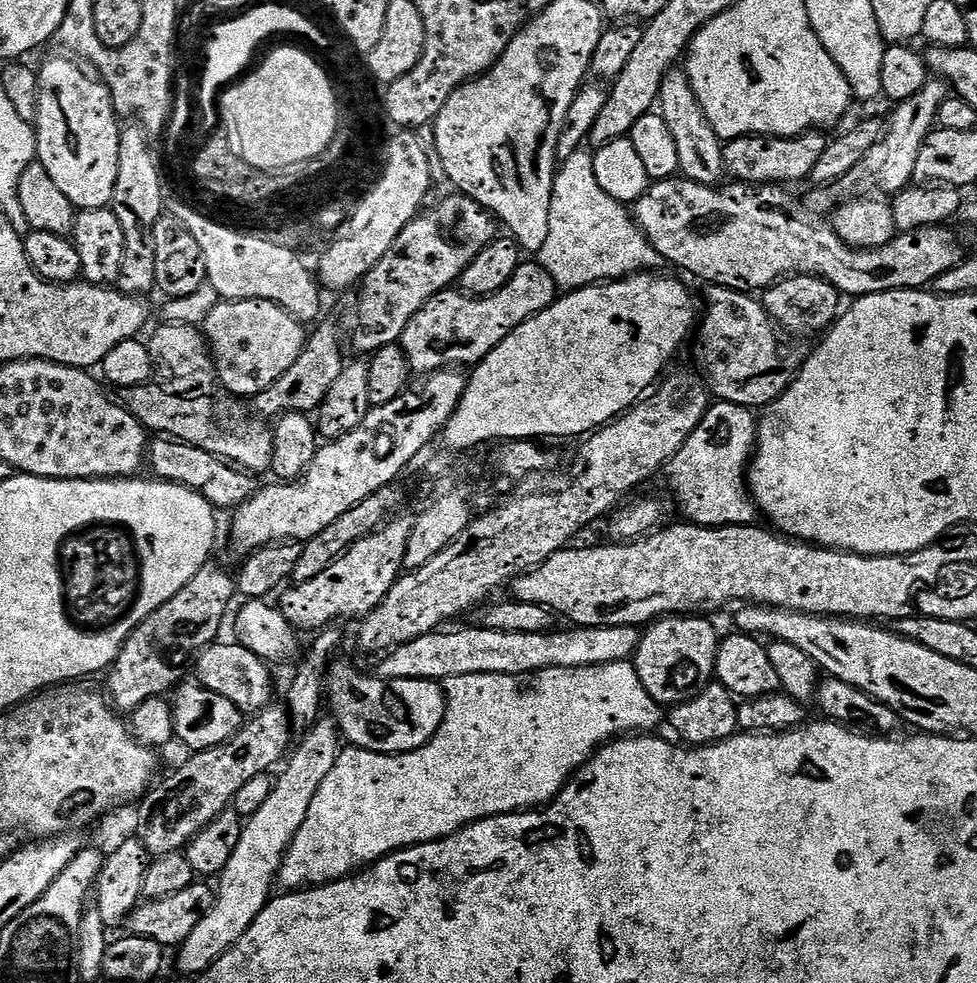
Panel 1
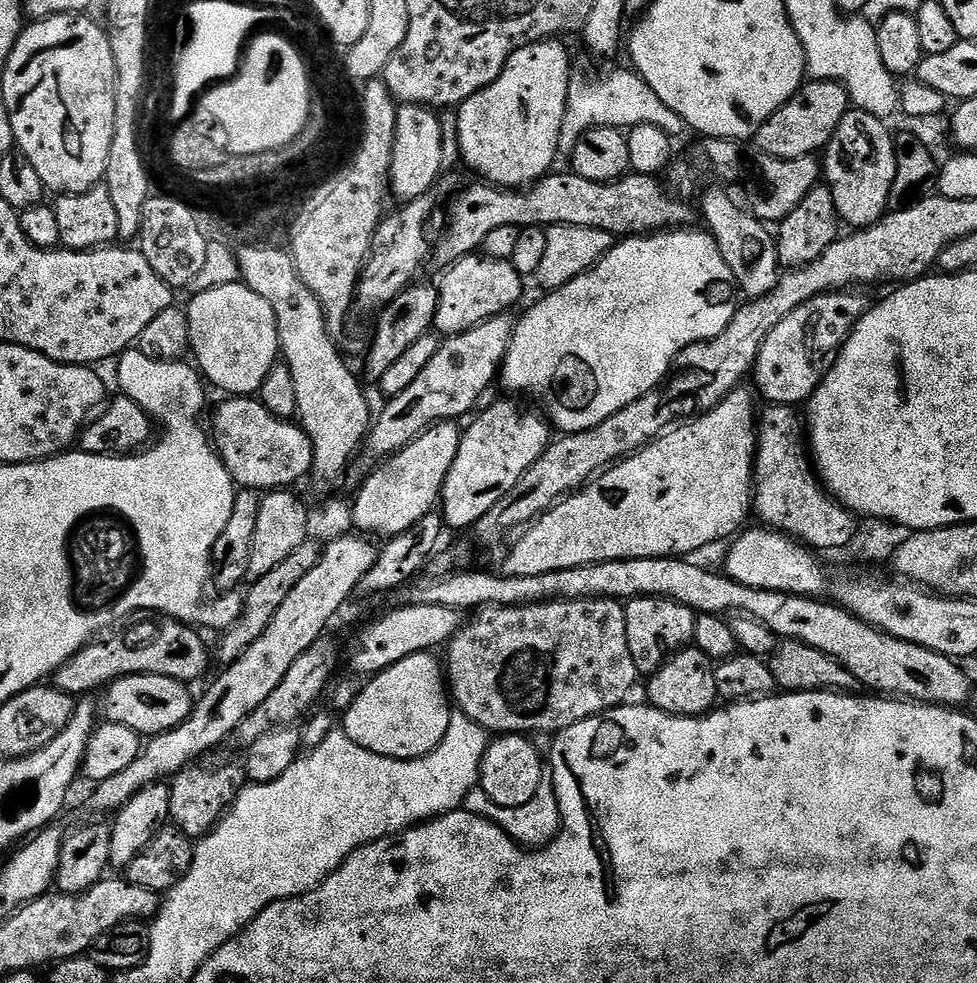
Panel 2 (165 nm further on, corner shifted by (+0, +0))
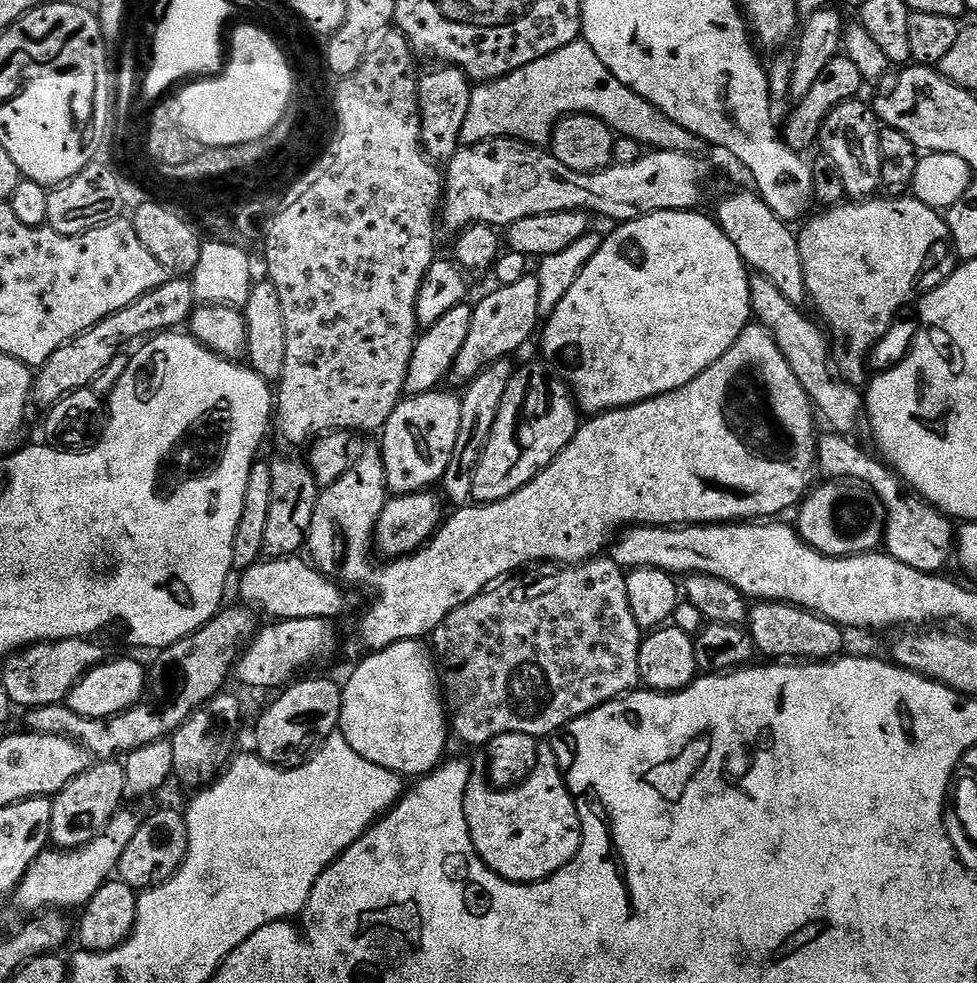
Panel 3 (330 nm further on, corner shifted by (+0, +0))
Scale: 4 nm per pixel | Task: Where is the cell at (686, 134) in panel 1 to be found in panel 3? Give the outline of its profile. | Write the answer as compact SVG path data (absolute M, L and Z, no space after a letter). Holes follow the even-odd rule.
M759 274L749 279L750 302L753 317L778 342L782 354L786 354L786 362L790 362L790 370L798 377L798 382L812 399L812 403L819 415L828 419L828 428L841 434L852 434L856 427L861 427L864 412L864 397L859 387L847 384L834 371L830 355L830 340L825 329L811 315L807 316L801 305L790 302L770 278Z

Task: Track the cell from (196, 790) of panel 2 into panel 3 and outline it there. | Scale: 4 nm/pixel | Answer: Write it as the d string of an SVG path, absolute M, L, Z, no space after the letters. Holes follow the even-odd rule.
M225 690L206 702L170 737L174 750L172 771L175 779L180 779L191 790L203 790L213 783L237 751L236 736L232 732L240 728L240 700L231 696L230 692Z

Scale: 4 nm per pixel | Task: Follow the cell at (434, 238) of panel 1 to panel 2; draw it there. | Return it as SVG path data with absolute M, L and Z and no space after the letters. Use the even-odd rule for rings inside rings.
M571 170L557 171L549 174L544 179L533 183L523 190L501 190L495 186L480 186L461 194L448 208L448 229L440 240L440 245L435 245L434 256L451 266L463 256L471 256L477 250L483 249L490 230L498 230L498 226L514 226L521 230L526 228L543 228L545 230L565 224L566 226L582 226L590 230L602 230L609 232L613 238L631 238L634 236L651 236L657 232L669 230L684 230L689 227L694 216L694 208L691 203L685 202L679 195L667 192L659 184L656 176L644 176L629 174L615 180L612 184L602 182L590 182L586 178L576 175Z

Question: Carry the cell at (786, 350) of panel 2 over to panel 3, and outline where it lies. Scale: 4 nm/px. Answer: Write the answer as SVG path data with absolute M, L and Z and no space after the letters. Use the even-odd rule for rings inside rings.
M908 194L880 199L841 202L825 207L820 210L824 212L816 217L813 215L803 225L805 228L798 232L808 300L816 307L815 315L822 321L830 337L830 355L835 371L840 379L853 386L869 383L868 355L872 347L891 330L896 315L911 300L919 301L928 292L942 286L942 282L946 282L946 278L950 278L950 274L958 267L948 221L937 209L926 206Z

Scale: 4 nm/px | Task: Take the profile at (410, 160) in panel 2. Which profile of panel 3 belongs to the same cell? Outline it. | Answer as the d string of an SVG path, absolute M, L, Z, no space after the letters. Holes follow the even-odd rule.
M451 66L433 67L433 72L428 72L419 77L418 98L420 99L420 137L424 143L424 151L437 162L447 162L451 160L458 149L462 147L460 135L462 125L466 123L466 113L470 110L470 94L473 85L470 83L467 74L461 68Z

